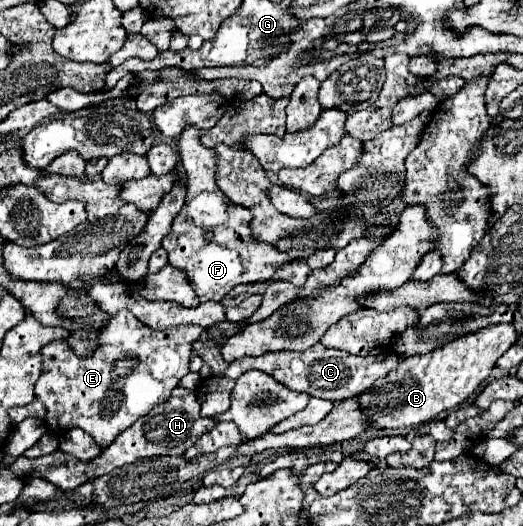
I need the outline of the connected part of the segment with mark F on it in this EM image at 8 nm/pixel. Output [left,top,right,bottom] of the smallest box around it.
[163,128,291,302]

